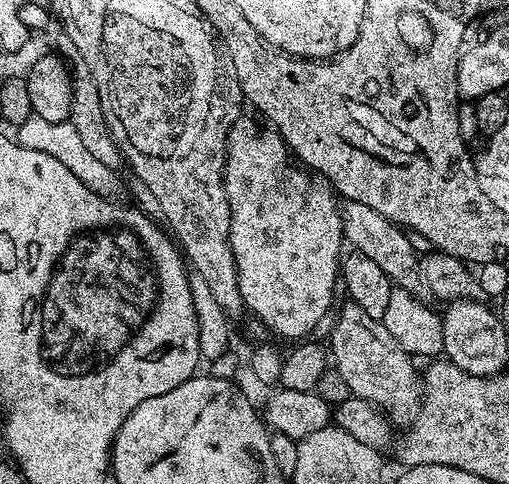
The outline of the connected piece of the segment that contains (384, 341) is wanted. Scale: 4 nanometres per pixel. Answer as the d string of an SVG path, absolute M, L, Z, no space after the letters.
M348 301L346 305L340 308L331 330L329 358L333 369L349 384L354 397L374 404L392 423L410 427L419 417L423 404L421 374L411 363L412 355L404 352L396 338L389 336L389 328L385 328L382 320L369 316L355 302Z

